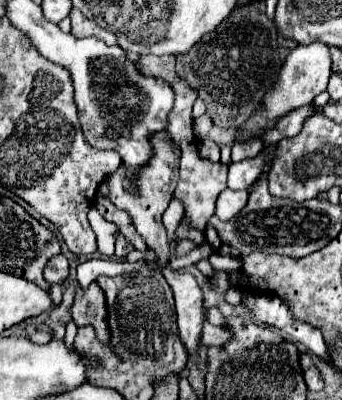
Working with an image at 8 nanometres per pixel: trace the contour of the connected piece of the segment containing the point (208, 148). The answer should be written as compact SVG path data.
M201 140L199 142L199 154L203 156L203 158L209 158L211 162L219 162L219 146L215 144L215 142L211 142L211 140Z

